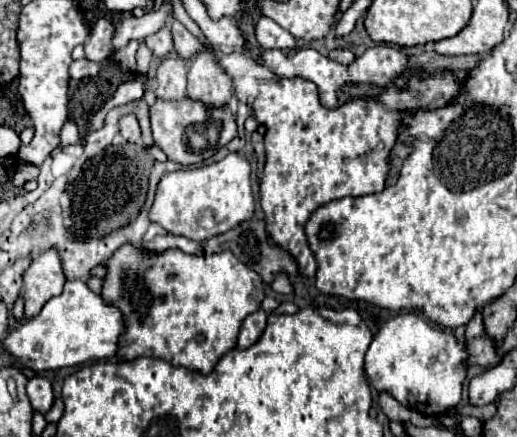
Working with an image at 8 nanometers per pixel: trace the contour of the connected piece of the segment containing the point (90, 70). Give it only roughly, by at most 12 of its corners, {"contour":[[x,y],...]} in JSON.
{"contour":[[88,59],[72,61],[70,75],[82,77],[98,75],[102,63]]}

